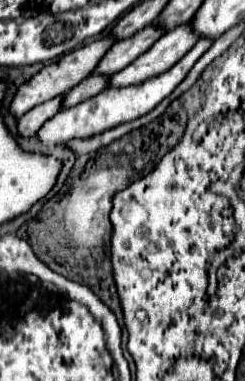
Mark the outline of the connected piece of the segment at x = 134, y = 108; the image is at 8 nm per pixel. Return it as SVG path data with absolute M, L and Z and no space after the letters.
M200 39L194 49L190 49L172 69L160 73L158 77L150 77L148 81L142 81L138 85L128 85L128 87L108 87L106 91L102 91L102 95L96 95L94 99L86 99L82 103L78 103L78 107L68 107L62 109L60 113L56 113L52 119L48 119L42 129L36 133L36 137L42 143L66 143L70 139L76 137L90 137L96 133L102 133L106 129L112 129L116 125L134 121L146 113L150 113L164 97L168 97L188 75L188 71L194 67L194 63L202 57L204 51L210 49L212 43L206 43L206 39Z

